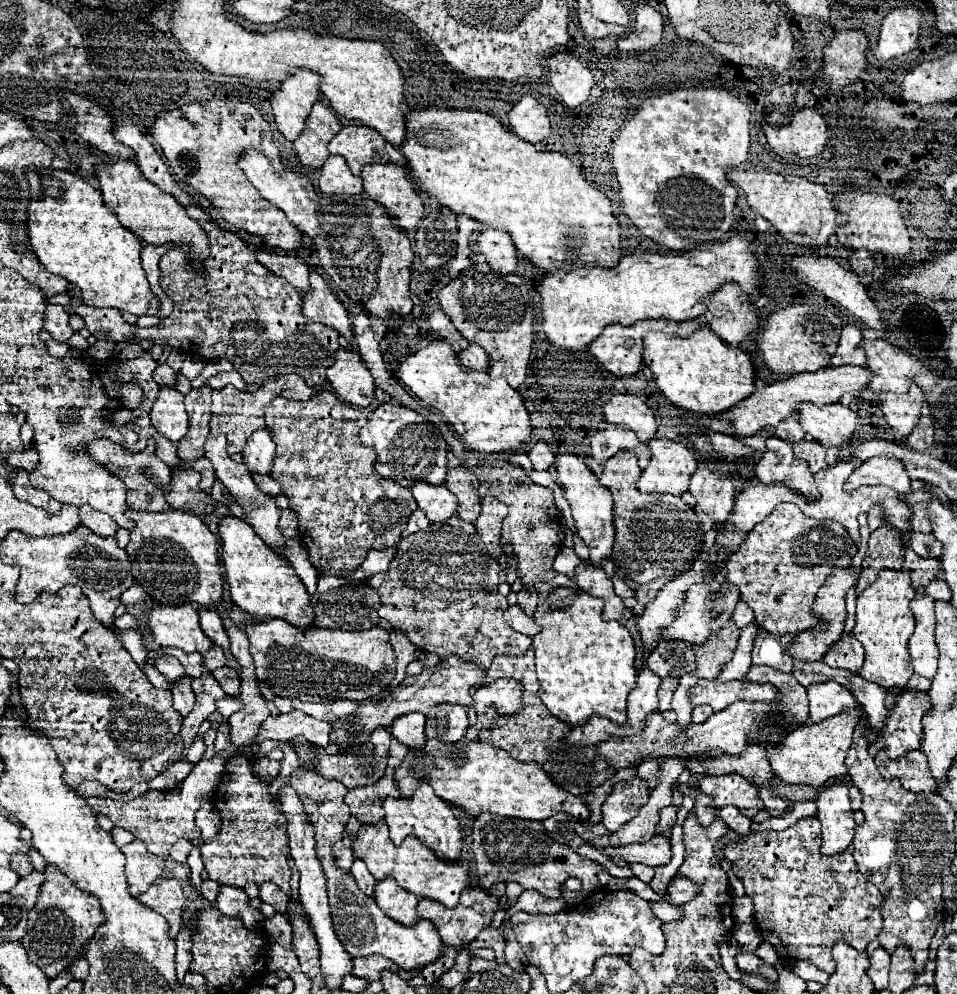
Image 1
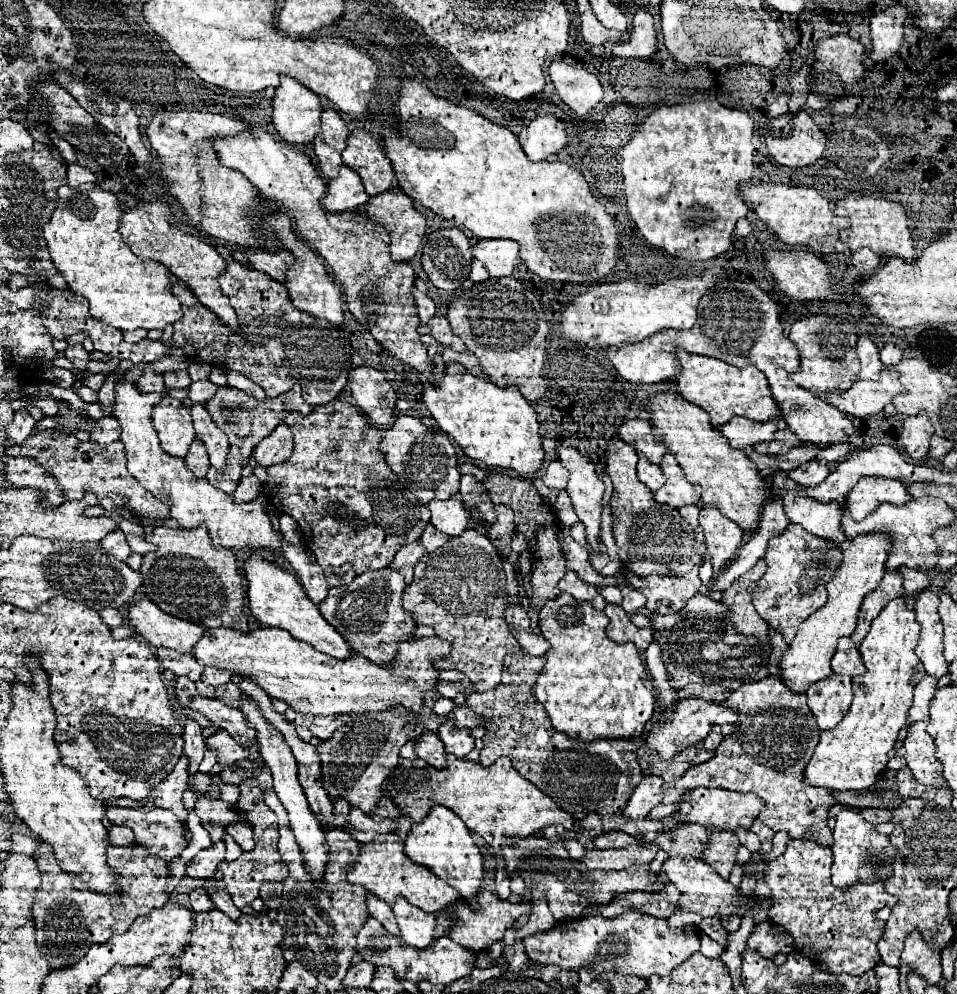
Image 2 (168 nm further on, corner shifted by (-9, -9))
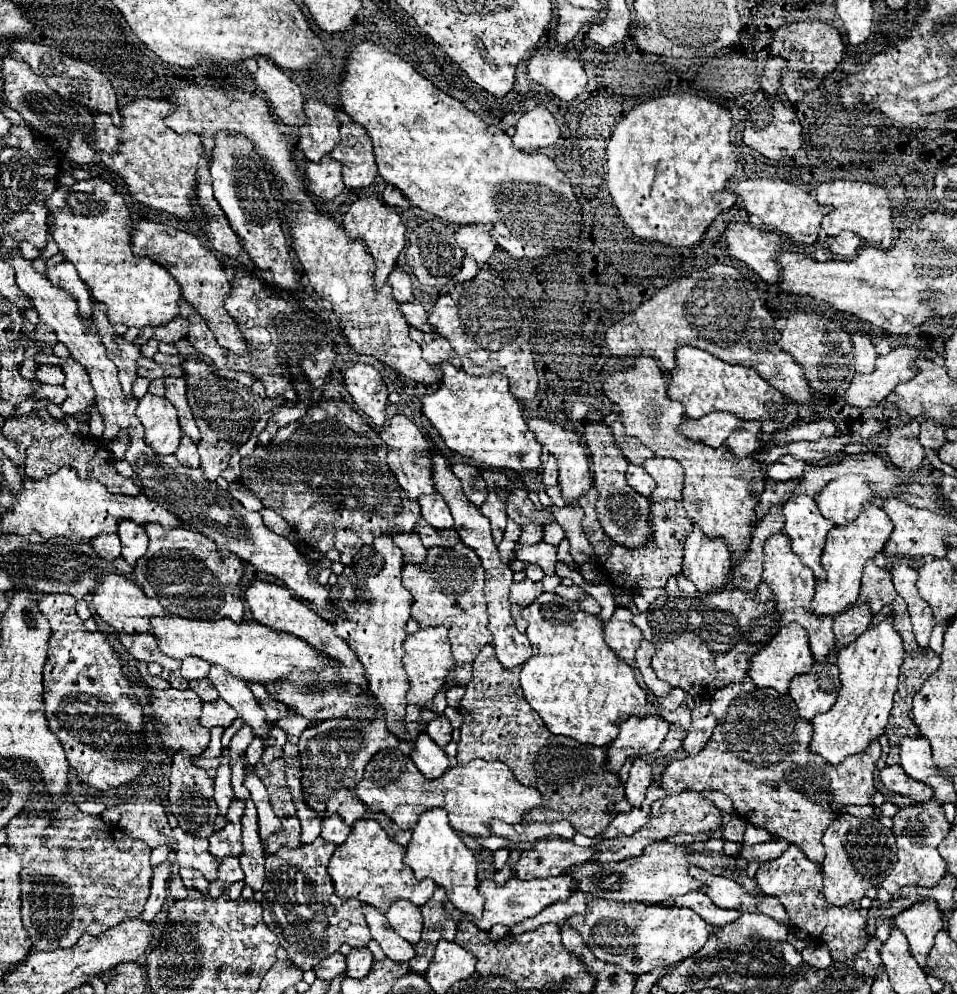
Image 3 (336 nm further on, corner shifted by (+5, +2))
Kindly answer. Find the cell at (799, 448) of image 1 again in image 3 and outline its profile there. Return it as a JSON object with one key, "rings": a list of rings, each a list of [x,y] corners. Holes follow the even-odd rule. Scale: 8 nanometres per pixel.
{"rings":[[[784,455],[776,463],[766,467],[766,475],[772,481],[792,481],[792,479],[800,479],[802,477],[804,467],[806,467],[804,461],[798,461],[792,455]]]}

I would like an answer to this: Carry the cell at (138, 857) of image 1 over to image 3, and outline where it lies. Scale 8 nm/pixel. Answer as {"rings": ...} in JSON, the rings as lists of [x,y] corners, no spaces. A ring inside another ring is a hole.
{"rings":[[[58,803],[16,815],[6,825],[6,837],[8,847],[22,855],[22,923],[30,931],[34,949],[72,947],[84,933],[98,937],[120,921],[142,915],[150,895],[152,849],[144,841],[126,835],[118,825],[104,823],[98,815],[86,815],[74,803]]]}

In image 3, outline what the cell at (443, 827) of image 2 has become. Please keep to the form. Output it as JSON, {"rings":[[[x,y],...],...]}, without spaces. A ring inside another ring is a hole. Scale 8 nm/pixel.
{"rings":[[[430,809],[422,813],[418,825],[412,831],[412,839],[404,857],[406,865],[414,871],[414,877],[432,879],[438,887],[444,887],[448,901],[460,911],[474,917],[482,917],[484,897],[478,893],[478,865],[474,853],[462,843],[458,833],[448,825],[444,809]]]}

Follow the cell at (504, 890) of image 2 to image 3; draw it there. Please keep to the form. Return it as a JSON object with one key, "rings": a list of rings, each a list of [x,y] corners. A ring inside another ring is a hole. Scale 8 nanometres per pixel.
{"rings":[[[380,749],[370,759],[364,769],[364,779],[354,787],[354,795],[366,803],[368,809],[386,813],[402,831],[412,829],[426,809],[442,807],[446,809],[454,831],[482,837],[490,837],[490,819],[502,818],[511,824],[521,823],[524,813],[540,805],[540,793],[518,783],[512,771],[500,761],[474,759],[468,765],[456,765],[442,777],[430,781],[416,769],[412,759],[402,755],[398,749]]]}

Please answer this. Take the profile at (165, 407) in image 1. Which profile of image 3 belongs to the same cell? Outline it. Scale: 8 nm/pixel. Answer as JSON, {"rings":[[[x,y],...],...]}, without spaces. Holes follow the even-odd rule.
{"rings":[[[146,395],[138,401],[136,417],[140,419],[144,427],[144,439],[146,443],[160,455],[176,453],[182,431],[178,425],[176,409],[166,397]]]}

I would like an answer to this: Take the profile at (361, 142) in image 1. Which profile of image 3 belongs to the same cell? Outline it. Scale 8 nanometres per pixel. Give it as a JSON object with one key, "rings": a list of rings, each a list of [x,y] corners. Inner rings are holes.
{"rings":[[[358,123],[340,127],[342,141],[336,145],[332,157],[342,163],[344,185],[350,189],[364,189],[374,183],[376,163],[374,149],[366,129]]]}

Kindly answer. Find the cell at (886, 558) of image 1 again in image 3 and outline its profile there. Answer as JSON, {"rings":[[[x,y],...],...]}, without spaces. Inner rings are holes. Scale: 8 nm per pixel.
{"rings":[[[866,605],[846,609],[838,615],[834,615],[834,627],[832,627],[834,637],[836,637],[834,655],[838,655],[838,651],[844,649],[846,645],[854,643],[858,639],[858,635],[862,635],[868,629],[870,621],[872,621],[872,615],[870,615],[870,609]]]}

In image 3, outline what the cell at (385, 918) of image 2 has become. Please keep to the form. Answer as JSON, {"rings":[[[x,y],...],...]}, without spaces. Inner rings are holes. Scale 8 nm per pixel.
{"rings":[[[362,905],[362,911],[364,911],[364,917],[368,921],[372,939],[376,939],[380,943],[380,947],[386,953],[388,959],[392,959],[396,963],[408,963],[410,959],[416,957],[414,947],[408,941],[404,941],[390,927],[390,923],[386,921],[386,915],[384,913],[378,913],[378,909],[372,909],[370,905]]]}

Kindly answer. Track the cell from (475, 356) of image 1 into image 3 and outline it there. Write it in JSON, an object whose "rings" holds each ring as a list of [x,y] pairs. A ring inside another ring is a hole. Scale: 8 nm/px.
{"rings":[[[436,337],[432,343],[422,343],[421,348],[424,351],[424,359],[430,365],[440,365],[440,363],[448,361],[454,367],[460,367],[460,359],[458,359],[458,355],[454,353],[454,349],[450,347],[450,343],[446,339]]]}

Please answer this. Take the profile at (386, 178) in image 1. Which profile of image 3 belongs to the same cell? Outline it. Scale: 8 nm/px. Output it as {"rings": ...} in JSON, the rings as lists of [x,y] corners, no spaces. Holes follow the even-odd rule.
{"rings":[[[368,195],[364,199],[358,199],[356,203],[350,205],[348,213],[344,215],[344,229],[348,233],[350,239],[362,239],[366,245],[366,251],[372,255],[374,259],[374,287],[382,289],[382,285],[386,283],[390,271],[396,267],[396,259],[400,255],[400,251],[404,249],[404,233],[406,227],[400,219],[400,215],[384,205],[376,195]]]}

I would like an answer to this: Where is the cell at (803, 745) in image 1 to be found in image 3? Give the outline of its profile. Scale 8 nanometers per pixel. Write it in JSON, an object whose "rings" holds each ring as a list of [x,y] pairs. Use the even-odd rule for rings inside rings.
{"rings":[[[890,617],[880,625],[872,625],[864,635],[860,635],[852,645],[844,647],[838,653],[838,669],[842,689],[838,691],[836,705],[824,713],[814,717],[814,737],[810,743],[810,751],[822,755],[828,763],[838,765],[848,755],[856,755],[868,749],[872,739],[878,739],[884,733],[888,713],[892,709],[892,697],[898,685],[900,665],[904,661],[904,647],[900,635],[894,631]]]}

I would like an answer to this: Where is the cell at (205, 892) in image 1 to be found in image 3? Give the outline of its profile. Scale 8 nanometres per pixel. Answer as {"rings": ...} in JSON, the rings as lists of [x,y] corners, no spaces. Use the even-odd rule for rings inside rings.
{"rings":[[[174,875],[174,877],[170,879],[170,895],[172,895],[172,899],[182,899],[182,897],[188,895],[188,891],[186,891],[186,887],[182,885],[182,879],[180,879],[178,875]]]}

